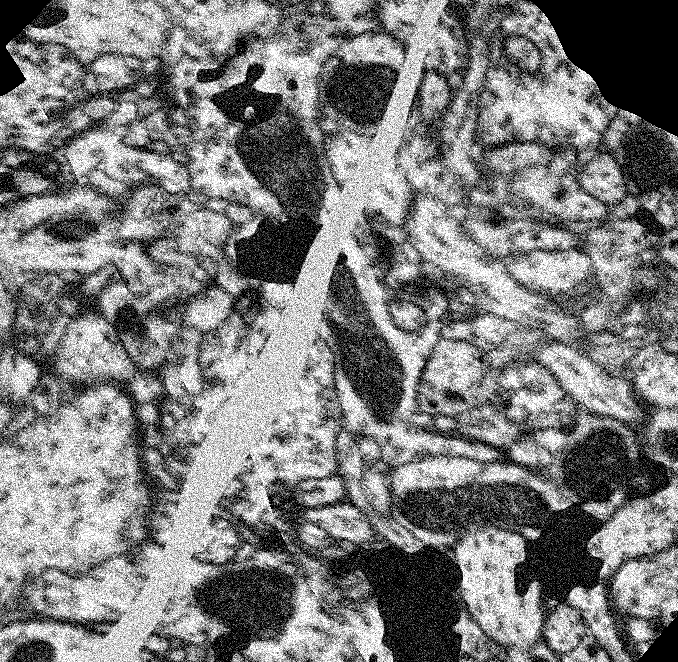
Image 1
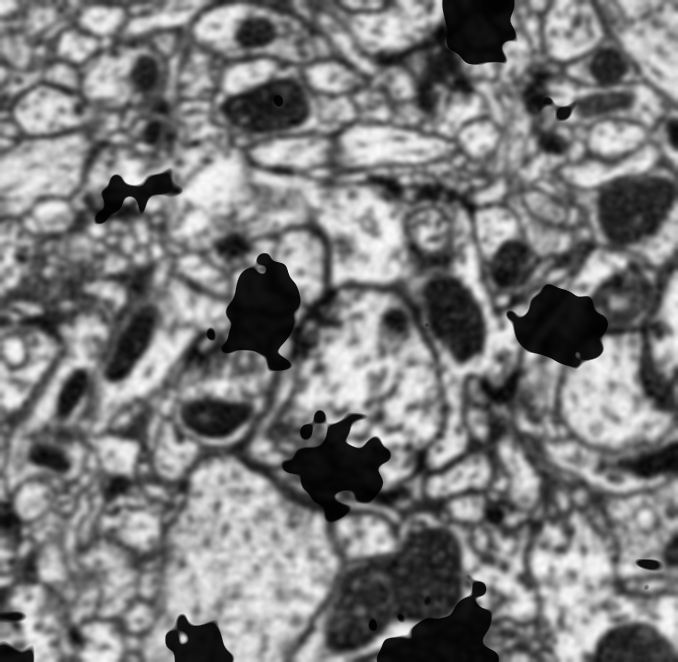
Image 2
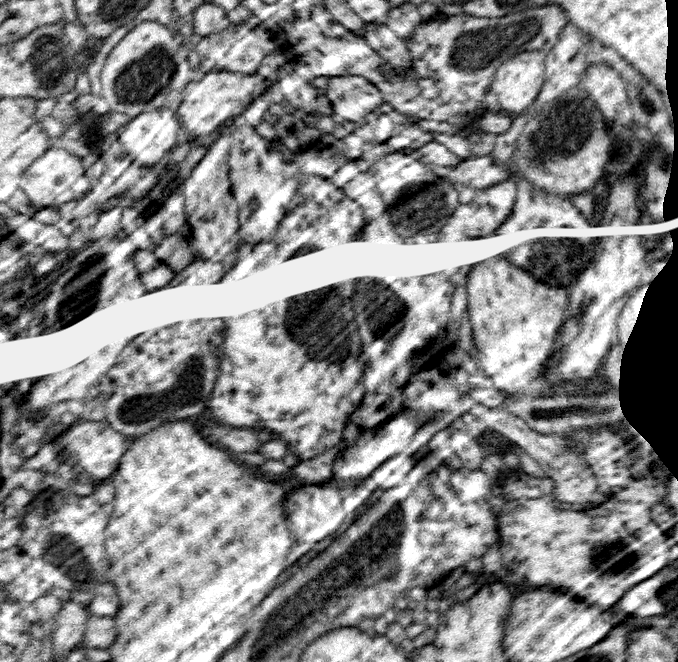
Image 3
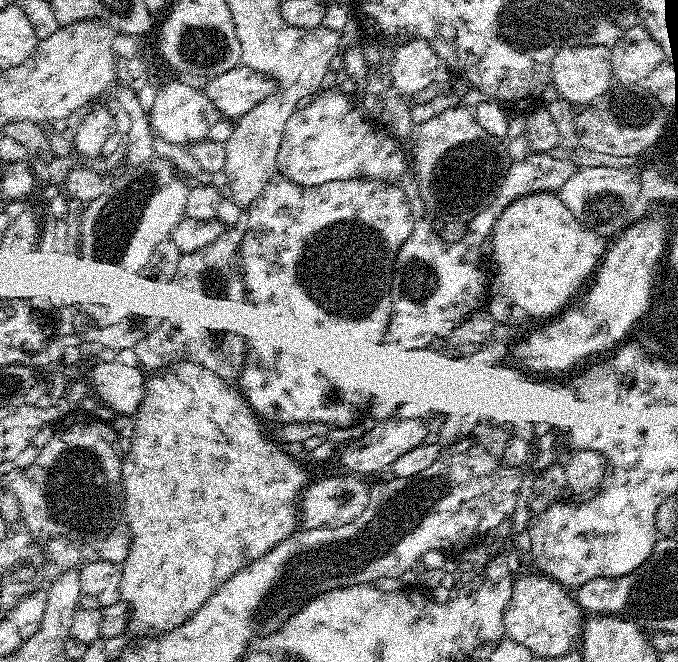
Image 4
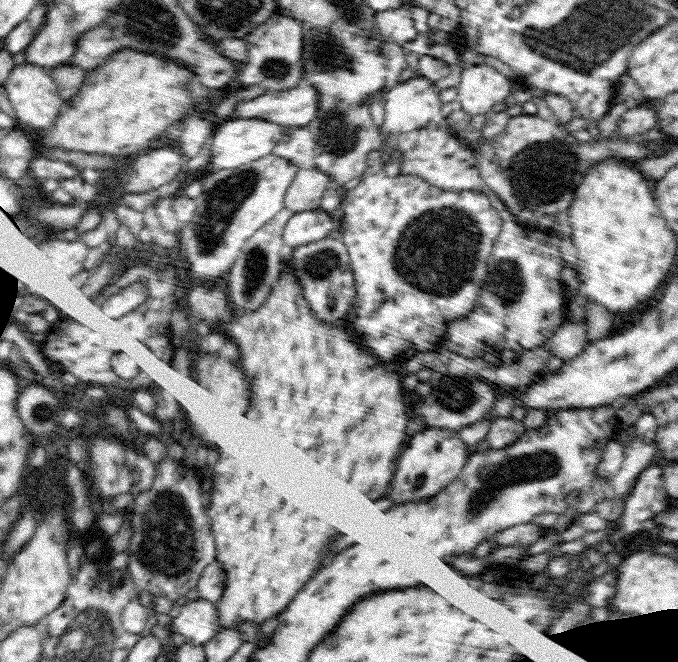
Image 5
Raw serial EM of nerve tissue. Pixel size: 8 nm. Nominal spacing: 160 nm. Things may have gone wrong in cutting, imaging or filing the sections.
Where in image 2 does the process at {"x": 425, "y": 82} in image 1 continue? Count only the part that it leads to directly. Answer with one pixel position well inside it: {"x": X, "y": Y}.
{"x": 331, "y": 77}

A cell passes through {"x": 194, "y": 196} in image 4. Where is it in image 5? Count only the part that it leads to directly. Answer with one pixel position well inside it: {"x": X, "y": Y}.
{"x": 303, "y": 195}

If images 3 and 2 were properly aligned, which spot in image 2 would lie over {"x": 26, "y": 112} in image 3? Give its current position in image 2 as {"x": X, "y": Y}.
{"x": 112, "y": 122}

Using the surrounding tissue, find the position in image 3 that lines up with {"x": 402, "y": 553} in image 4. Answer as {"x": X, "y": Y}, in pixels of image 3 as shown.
{"x": 378, "y": 587}

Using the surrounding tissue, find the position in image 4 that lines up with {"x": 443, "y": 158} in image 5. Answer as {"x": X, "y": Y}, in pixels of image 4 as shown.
{"x": 362, "y": 161}

